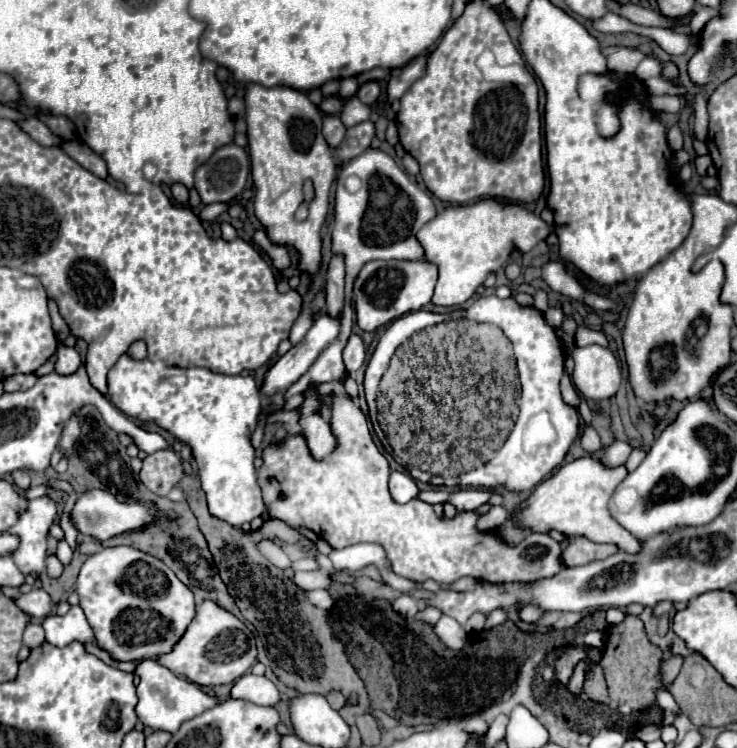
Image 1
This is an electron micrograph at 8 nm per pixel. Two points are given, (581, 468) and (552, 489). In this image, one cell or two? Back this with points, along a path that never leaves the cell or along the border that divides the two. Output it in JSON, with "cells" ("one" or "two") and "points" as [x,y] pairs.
{"cells":"one","points":[[564,477]]}

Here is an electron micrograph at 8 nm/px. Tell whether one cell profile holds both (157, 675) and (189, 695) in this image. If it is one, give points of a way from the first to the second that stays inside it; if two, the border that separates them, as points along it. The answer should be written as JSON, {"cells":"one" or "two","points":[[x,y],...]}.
{"cells":"one","points":[[171,685]]}

